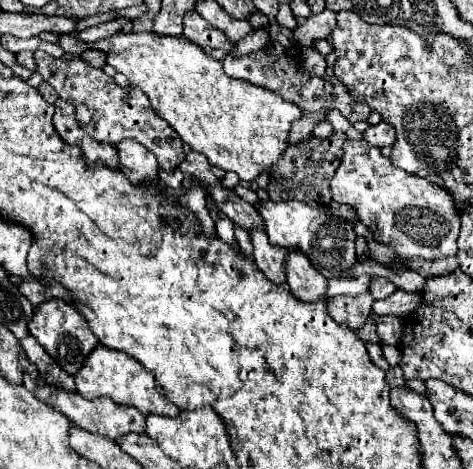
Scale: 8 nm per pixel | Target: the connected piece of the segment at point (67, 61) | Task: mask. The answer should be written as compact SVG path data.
M37 50L35 60L37 72L55 88L63 100L75 106L79 128L85 130L93 140L109 146L117 146L123 140L135 140L157 156L159 166L165 172L179 168L181 160L185 160L181 138L177 132L173 132L173 128L169 128L169 124L165 124L165 120L153 112L147 96L137 92L137 88L121 88L111 76L107 76L101 68L87 64L79 54L63 54L61 58L53 58L47 52Z

